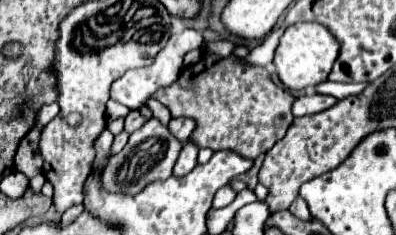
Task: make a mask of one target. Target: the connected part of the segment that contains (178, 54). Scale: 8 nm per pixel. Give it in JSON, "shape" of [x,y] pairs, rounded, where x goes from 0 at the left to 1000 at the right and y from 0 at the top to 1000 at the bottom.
{"shape":[[[465,123],[460,140],[449,149],[434,149],[419,183],[419,200],[394,234],[389,268],[374,277],[374,285],[359,285],[359,294],[333,294],[323,311],[313,311],[303,336],[293,336],[283,353],[283,379],[278,379],[278,421],[328,455],[328,464],[354,464],[364,447],[364,430],[404,370],[424,370],[429,353],[439,353],[449,328],[455,328],[455,302],[465,294],[465,234],[485,209],[500,209],[505,191],[515,183],[515,157],[510,140],[490,132],[490,123]]]}

